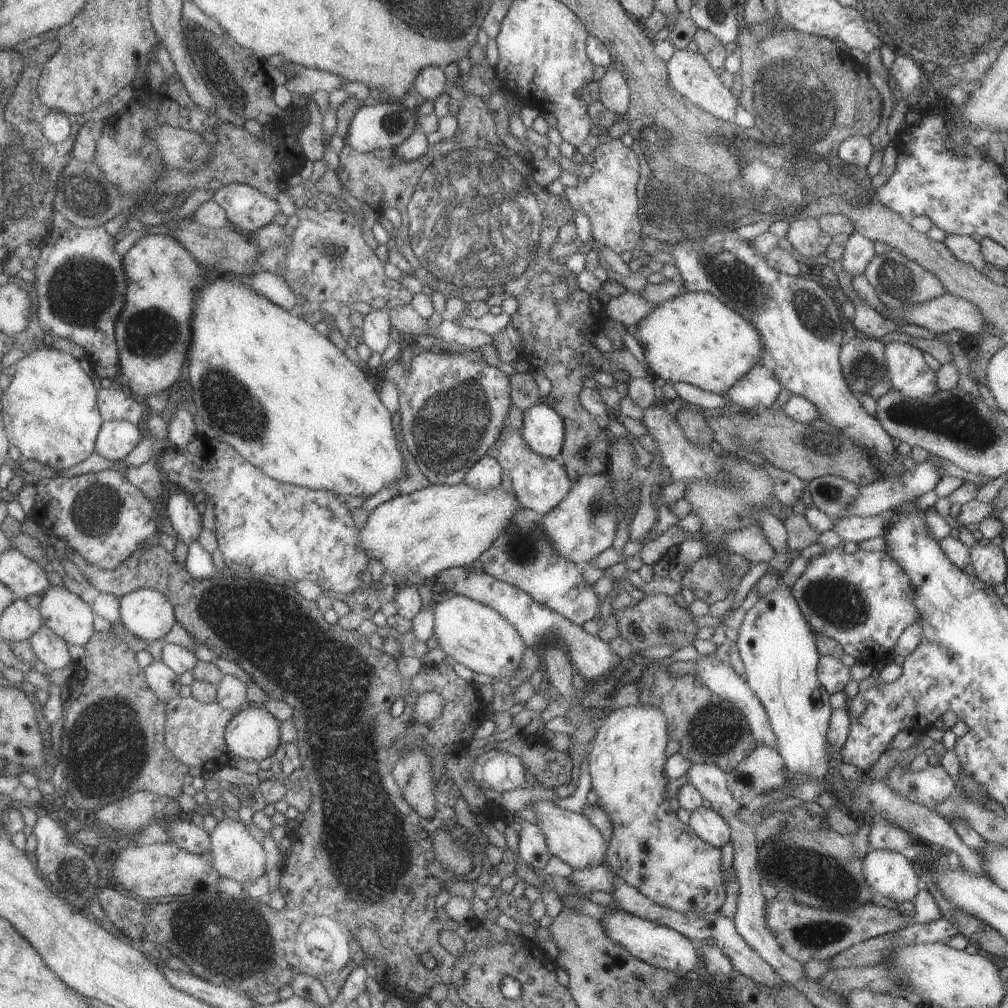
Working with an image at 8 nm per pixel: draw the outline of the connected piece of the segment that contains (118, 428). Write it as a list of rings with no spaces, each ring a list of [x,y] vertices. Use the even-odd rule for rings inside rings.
[[[105,421],[96,440],[96,452],[110,461],[127,458],[146,436],[143,424],[129,421]]]

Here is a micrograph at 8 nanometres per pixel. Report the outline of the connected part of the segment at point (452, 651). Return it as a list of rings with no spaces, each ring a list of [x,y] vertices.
[[[453,593],[445,599],[436,599],[432,611],[432,636],[437,639],[437,647],[445,655],[473,672],[483,673],[492,678],[503,677],[505,682],[508,682],[519,666],[525,644],[520,634],[505,618],[490,606]]]

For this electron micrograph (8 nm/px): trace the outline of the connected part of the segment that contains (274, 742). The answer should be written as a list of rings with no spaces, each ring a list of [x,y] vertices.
[[[248,704],[237,712],[235,718],[227,725],[226,741],[229,745],[230,753],[232,756],[256,761],[273,758],[277,748],[283,745],[281,725],[282,722],[264,706]]]

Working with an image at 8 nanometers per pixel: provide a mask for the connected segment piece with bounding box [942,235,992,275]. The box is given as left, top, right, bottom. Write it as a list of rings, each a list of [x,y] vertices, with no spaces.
[[[946,235],[942,243],[953,253],[953,256],[987,275],[992,266],[982,257],[980,243],[970,235]]]

